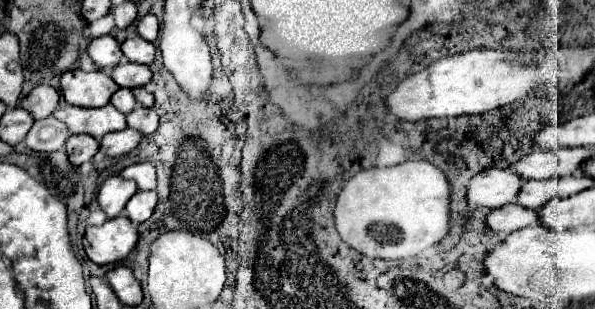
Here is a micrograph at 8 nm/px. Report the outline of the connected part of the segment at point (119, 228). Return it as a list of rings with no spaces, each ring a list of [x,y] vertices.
[[[115,217],[99,227],[87,227],[83,247],[97,265],[109,265],[125,259],[137,243],[137,229],[127,217]]]

